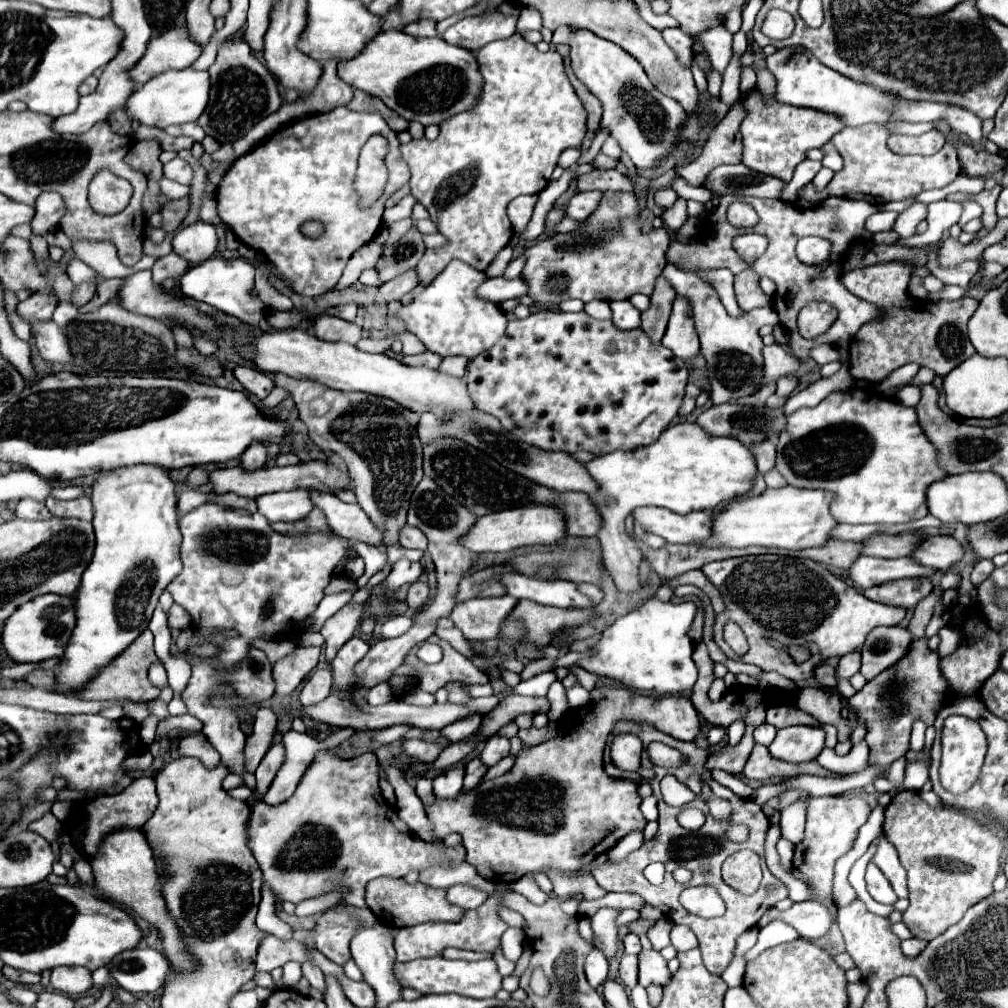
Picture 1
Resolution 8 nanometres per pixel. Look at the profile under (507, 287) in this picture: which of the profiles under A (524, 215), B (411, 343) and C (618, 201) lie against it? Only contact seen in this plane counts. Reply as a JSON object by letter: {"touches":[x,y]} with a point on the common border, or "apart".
{"A":"apart","B":"apart","C":{"touches":[524,284]}}

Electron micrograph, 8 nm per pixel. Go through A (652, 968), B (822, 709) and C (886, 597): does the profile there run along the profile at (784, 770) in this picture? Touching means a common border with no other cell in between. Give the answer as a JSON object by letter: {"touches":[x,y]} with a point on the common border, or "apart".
{"A":"apart","B":"apart","C":"apart"}

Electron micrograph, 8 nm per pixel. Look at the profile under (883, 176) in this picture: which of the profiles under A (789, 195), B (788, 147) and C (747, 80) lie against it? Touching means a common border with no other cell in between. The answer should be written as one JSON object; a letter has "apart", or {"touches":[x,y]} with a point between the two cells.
{"A":{"touches":[800,189]},"B":{"touches":[837,132]},"C":"apart"}

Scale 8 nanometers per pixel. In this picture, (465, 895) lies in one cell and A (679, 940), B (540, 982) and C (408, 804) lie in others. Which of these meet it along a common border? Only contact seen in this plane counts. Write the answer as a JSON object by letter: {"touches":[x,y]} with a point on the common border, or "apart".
{"A":"apart","B":"apart","C":"apart"}

